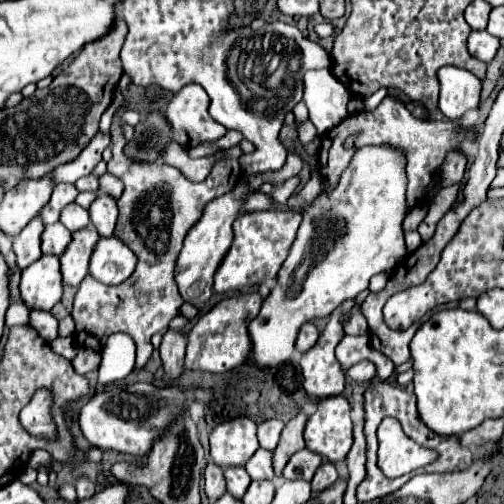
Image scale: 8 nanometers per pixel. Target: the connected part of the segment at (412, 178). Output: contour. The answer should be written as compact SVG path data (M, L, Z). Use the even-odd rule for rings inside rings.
M386 95L382 103L374 111L364 111L358 115L348 115L338 127L330 129L324 137L322 143L322 153L326 153L326 161L320 161L320 173L326 177L328 189L334 189L338 185L338 179L342 171L348 167L354 151L364 145L388 145L392 149L398 149L406 157L406 177L408 177L408 191L406 191L406 201L408 207L412 209L414 205L422 203L428 195L428 187L440 177L440 167L446 159L446 153L450 151L462 151L462 141L464 139L474 139L476 131L474 129L462 129L460 121L424 121L416 119L402 101ZM350 133L360 133L352 149L344 149L342 143Z

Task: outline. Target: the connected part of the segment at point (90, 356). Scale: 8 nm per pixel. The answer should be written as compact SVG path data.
M80 349L78 355L76 355L70 363L72 363L72 367L74 367L78 373L86 375L88 371L98 369L98 365L100 365L100 353L96 353L96 351L92 351L92 349Z

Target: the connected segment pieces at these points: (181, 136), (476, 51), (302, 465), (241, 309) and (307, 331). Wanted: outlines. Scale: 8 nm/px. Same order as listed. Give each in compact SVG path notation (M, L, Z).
M200 85L182 87L166 105L164 115L174 127L176 143L196 147L200 143L214 143L226 135L226 129L208 113L210 99Z
M472 31L468 37L468 51L470 55L474 55L476 59L490 63L496 55L500 47L500 41L496 37L492 37L488 31Z
M300 449L288 461L288 465L284 467L282 475L284 475L284 479L304 479L304 481L310 481L320 465L322 465L322 457L320 455L316 455L310 449Z
M248 293L248 295L226 297L218 305L214 305L208 313L204 313L188 335L184 369L226 373L226 371L242 365L250 351L250 339L248 339L246 327L248 327L250 319L254 319L254 315L258 315L260 305L262 305L262 297L258 293Z
M306 323L300 333L298 333L298 339L296 339L296 351L298 353L306 353L316 341L318 341L318 329L312 325L312 323Z

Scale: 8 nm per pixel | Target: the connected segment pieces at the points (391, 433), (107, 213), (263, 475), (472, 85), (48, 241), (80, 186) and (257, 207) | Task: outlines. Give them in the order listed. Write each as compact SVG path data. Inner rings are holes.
M384 419L378 427L378 465L386 477L400 477L436 459L436 453L420 447L402 431L396 419Z
M100 193L96 197L96 201L92 201L88 211L90 211L90 221L96 227L98 235L100 237L112 237L114 227L116 227L116 219L118 219L116 201L110 199L110 195Z
M258 449L250 461L244 465L244 469L248 471L248 475L252 479L274 479L274 469L272 469L272 451L266 449Z
M446 65L438 71L440 81L440 111L448 119L460 119L466 111L478 109L480 79L470 71Z
M54 223L54 225L46 227L42 233L42 253L60 257L66 251L66 247L70 245L70 241L72 241L72 233L66 231L66 227L62 227L62 223Z
M90 175L90 177L82 177L82 179L78 179L74 185L76 185L76 189L78 189L78 191L92 191L92 193L94 193L94 191L98 191L98 189L100 189L98 179L96 179L96 177L92 177L92 175Z
M252 193L246 199L244 211L264 211L264 209L272 209L272 207L274 207L274 203L272 203L270 195L266 195L266 193Z

